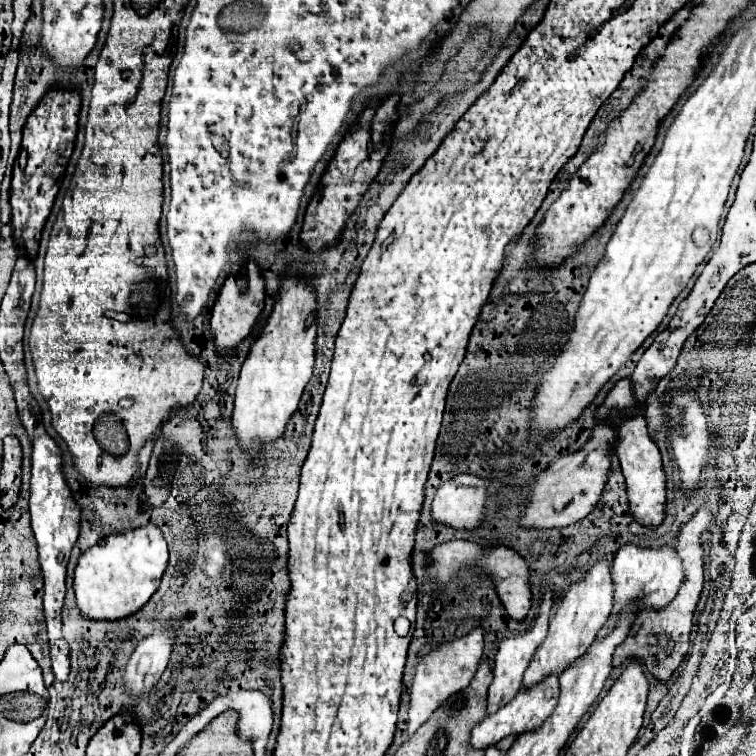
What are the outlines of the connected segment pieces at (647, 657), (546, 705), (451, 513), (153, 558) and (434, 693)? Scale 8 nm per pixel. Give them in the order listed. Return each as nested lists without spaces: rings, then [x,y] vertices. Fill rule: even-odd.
[[[701,509],[679,533],[675,545],[677,545],[677,553],[683,561],[683,573],[685,573],[685,581],[681,583],[681,589],[677,593],[677,597],[661,611],[641,611],[637,615],[637,619],[633,621],[627,639],[615,649],[613,653],[613,667],[623,665],[627,659],[635,657],[639,661],[643,661],[643,665],[647,667],[647,671],[661,683],[667,683],[671,679],[671,675],[675,673],[675,669],[681,665],[683,657],[687,655],[689,649],[689,633],[691,633],[691,619],[693,619],[693,611],[695,605],[699,601],[699,593],[703,587],[703,547],[701,547],[701,535],[703,531],[711,525],[711,511],[709,509]]]
[[[549,675],[543,683],[535,685],[533,689],[521,689],[517,693],[517,697],[513,701],[509,701],[509,705],[501,707],[497,713],[487,715],[473,731],[471,731],[471,747],[473,749],[487,749],[495,743],[499,743],[501,739],[509,737],[509,735],[521,735],[527,731],[535,731],[539,729],[545,719],[553,713],[555,705],[557,705],[557,697],[559,697],[559,681],[557,675]]]
[[[457,475],[439,487],[431,515],[437,523],[471,531],[483,521],[489,491],[497,491],[497,481],[475,475]]]
[[[145,525],[125,533],[111,533],[79,557],[75,567],[77,605],[89,619],[123,619],[139,611],[151,599],[161,583],[165,567],[167,543],[157,525]]]
[[[479,627],[473,629],[469,635],[445,643],[437,651],[431,651],[429,655],[423,657],[411,685],[411,707],[409,707],[409,725],[407,725],[409,735],[415,733],[421,727],[421,723],[427,721],[431,713],[439,705],[443,705],[453,693],[465,689],[471,683],[481,663],[481,657],[483,657],[483,631]]]

